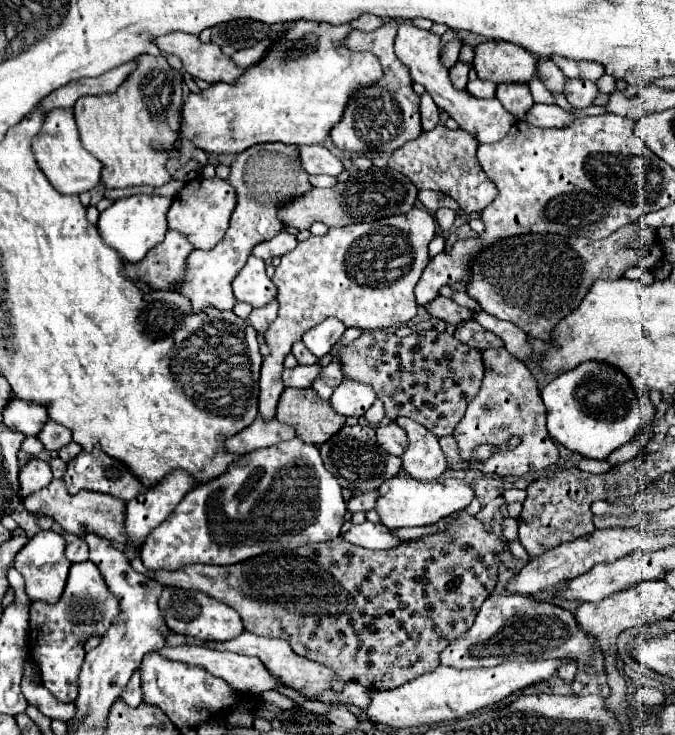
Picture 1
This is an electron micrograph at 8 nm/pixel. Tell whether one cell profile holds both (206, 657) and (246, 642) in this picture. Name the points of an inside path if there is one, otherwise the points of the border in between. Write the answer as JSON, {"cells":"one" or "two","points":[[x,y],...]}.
{"cells":"two","points":[[203,643],[205,647],[213,648],[214,650],[235,652],[236,654],[259,658],[271,674]]}

